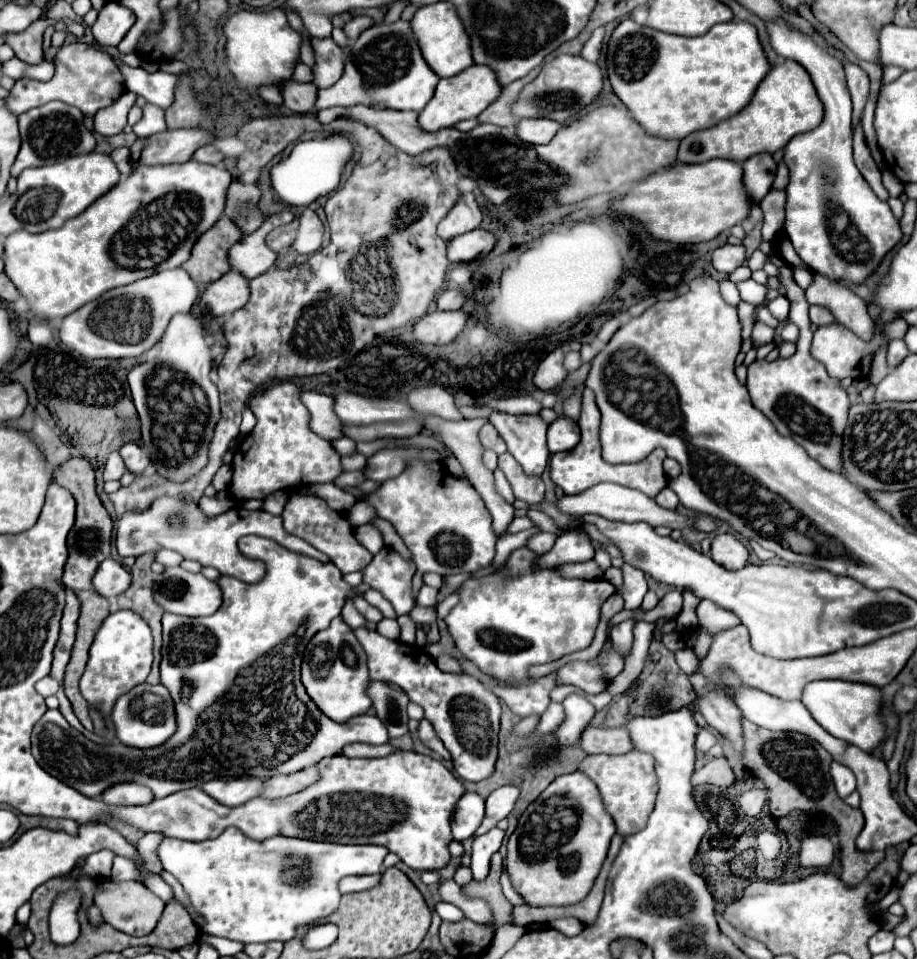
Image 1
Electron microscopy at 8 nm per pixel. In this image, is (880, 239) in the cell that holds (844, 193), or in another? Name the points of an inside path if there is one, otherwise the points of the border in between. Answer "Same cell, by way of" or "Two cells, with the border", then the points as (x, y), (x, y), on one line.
Same cell, by way of (857, 216)

